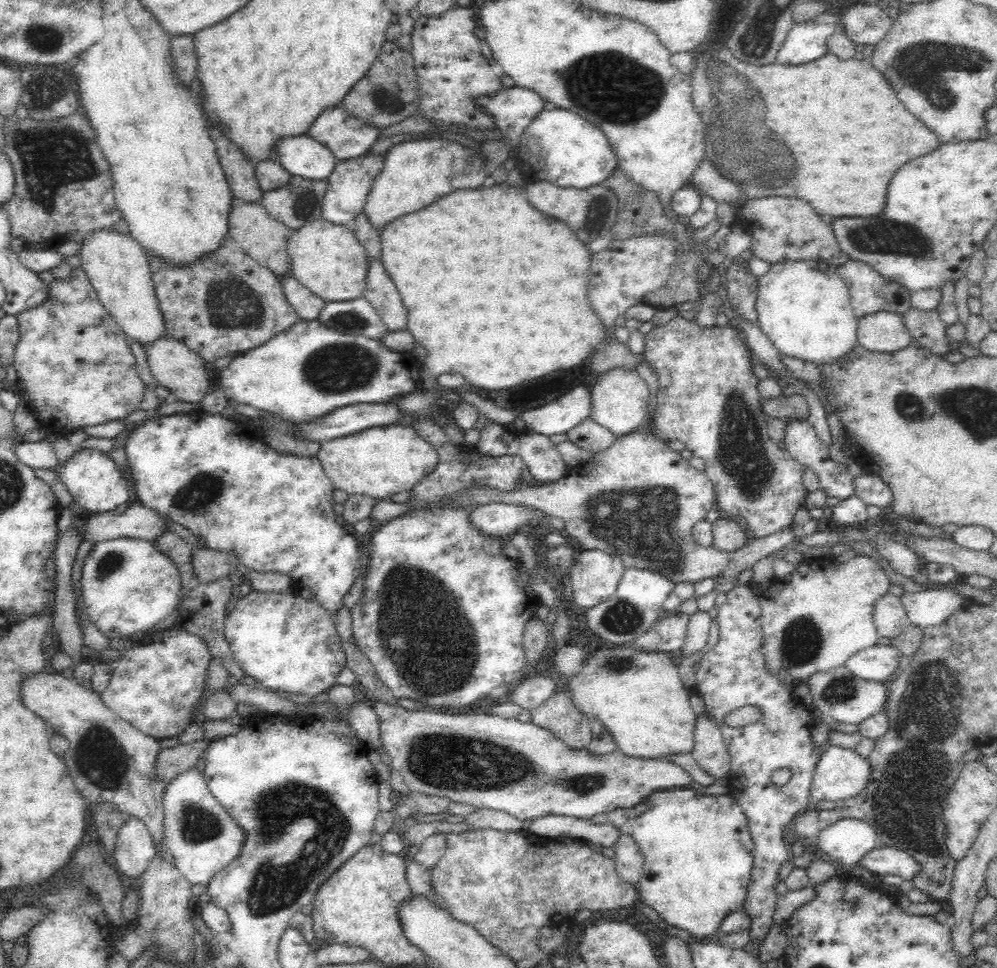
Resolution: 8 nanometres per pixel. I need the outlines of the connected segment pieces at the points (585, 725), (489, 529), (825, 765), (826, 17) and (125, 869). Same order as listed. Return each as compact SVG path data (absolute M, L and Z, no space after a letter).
M561 690L530 710L530 722L550 730L572 749L586 749L592 740L590 718L578 711L570 696Z
M491 502L478 505L472 512L472 525L492 538L507 539L523 525L536 522L542 512L523 504Z
M828 745L816 762L811 782L811 801L840 801L856 796L870 778L868 759L839 745Z
M842 11L814 14L805 23L795 23L775 56L775 62L788 66L812 62L827 53L826 40L842 29Z
M127 816L117 833L115 851L111 856L114 867L123 876L124 880L138 881L147 870L151 859L155 858L154 840L148 827L137 816Z

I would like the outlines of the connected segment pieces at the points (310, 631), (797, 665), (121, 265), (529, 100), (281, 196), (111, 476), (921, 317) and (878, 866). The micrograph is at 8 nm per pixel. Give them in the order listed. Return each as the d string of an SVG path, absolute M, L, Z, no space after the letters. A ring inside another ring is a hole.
M250 589L245 591L244 598L238 599L234 609L226 615L225 637L240 669L266 689L318 695L336 685L336 674L346 667L346 657L332 618L332 613L322 608L316 599L305 600L296 591L280 594Z
M861 553L843 564L837 563L833 557L812 558L798 564L792 573L770 580L770 586L758 595L765 670L776 677L785 670L796 682L806 682L818 672L843 666L859 650L876 645L879 636L872 622L872 610L874 602L888 593L891 583L878 561Z
M92 230L80 242L78 255L80 257L80 268L86 273L90 285L94 287L94 292L98 295L99 301L120 325L127 338L137 340L145 346L150 342L154 342L160 336L167 336L164 321L162 321L162 313L158 309L158 299L154 294L154 283L152 283L150 269L148 268L147 253L134 238L129 234L122 234L114 230Z
M514 86L512 88L502 88L498 90L496 94L492 94L492 96L478 97L474 102L480 107L483 107L489 114L492 114L495 127L499 129L504 140L506 140L508 146L510 146L510 156L512 160L515 163L518 162L518 152L516 155L516 148L519 146L520 136L526 126L538 116L538 112L546 105L545 102L542 101L542 97L530 89Z
M291 176L284 186L263 192L259 203L272 218L292 229L321 218L328 179L314 180Z
M92 448L77 450L66 462L52 469L66 486L73 504L76 503L77 510L81 514L114 512L120 504L128 505L133 501L133 483L124 470L114 463L109 454L104 452Z
M910 308L903 314L903 319L918 346L938 356L948 352L947 324L942 322L936 309L924 311Z
M880 845L866 852L858 866L880 878L896 875L904 881L911 880L920 870L919 863L910 857L910 853Z

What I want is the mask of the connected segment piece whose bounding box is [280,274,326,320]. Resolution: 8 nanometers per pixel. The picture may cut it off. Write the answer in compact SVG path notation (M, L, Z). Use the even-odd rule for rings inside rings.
M290 274L281 276L280 283L282 283L282 290L288 304L294 307L298 318L314 320L318 316L318 312L324 308L326 301L312 294Z

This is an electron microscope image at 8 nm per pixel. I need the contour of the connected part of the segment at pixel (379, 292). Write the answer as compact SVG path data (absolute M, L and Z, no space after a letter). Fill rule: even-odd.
M368 258L363 297L376 309L389 331L407 329L406 308L384 265L375 258Z

